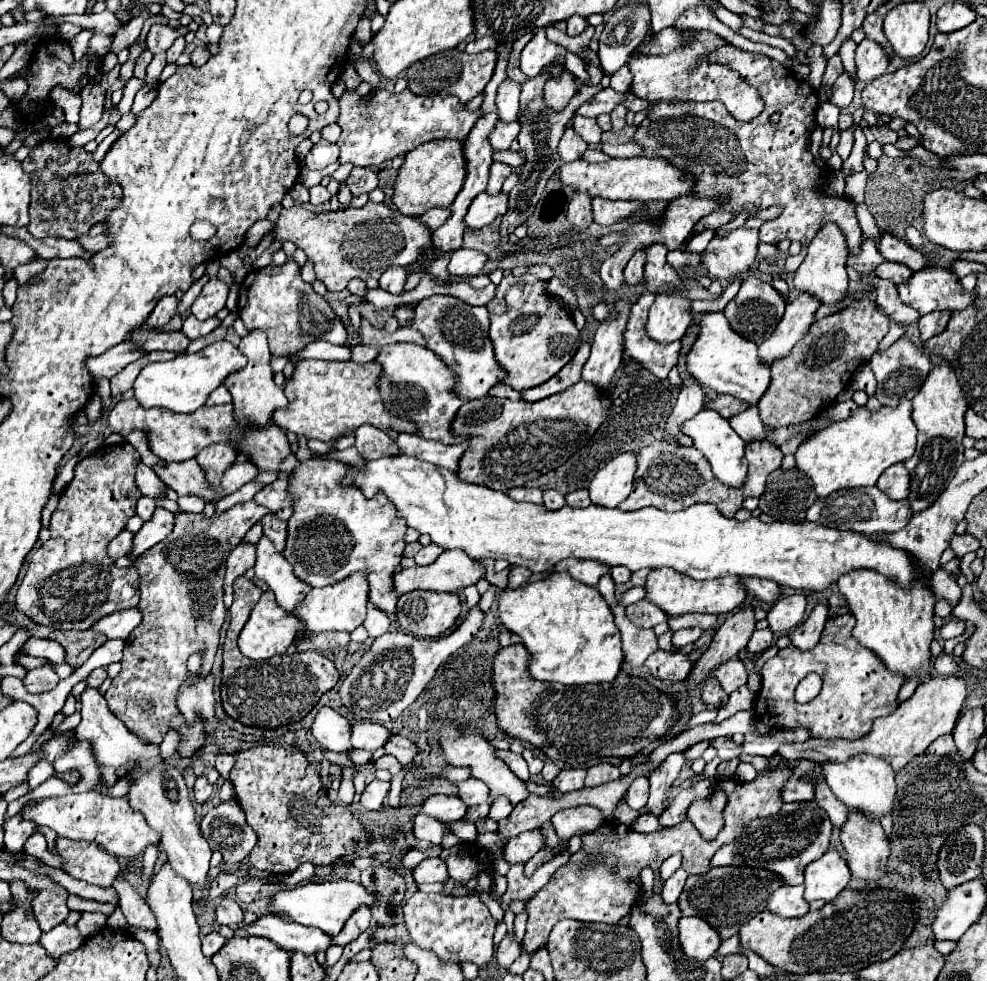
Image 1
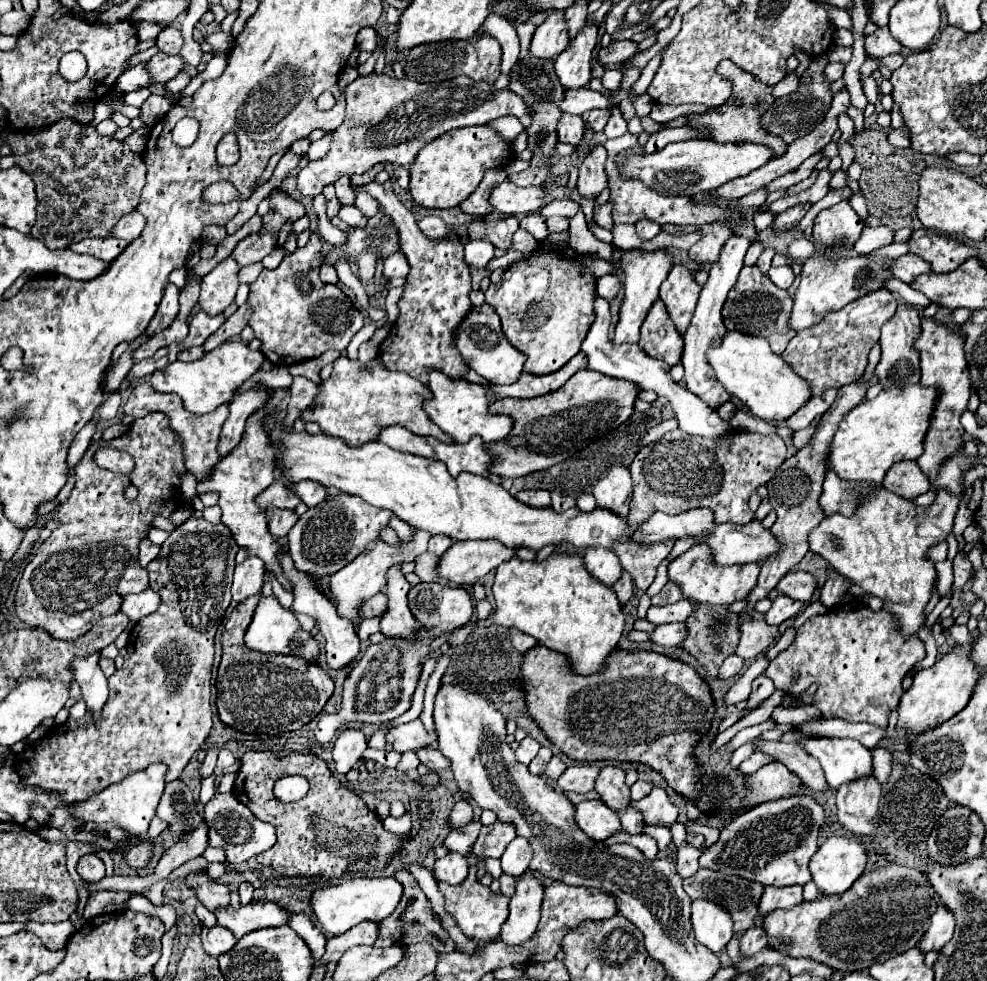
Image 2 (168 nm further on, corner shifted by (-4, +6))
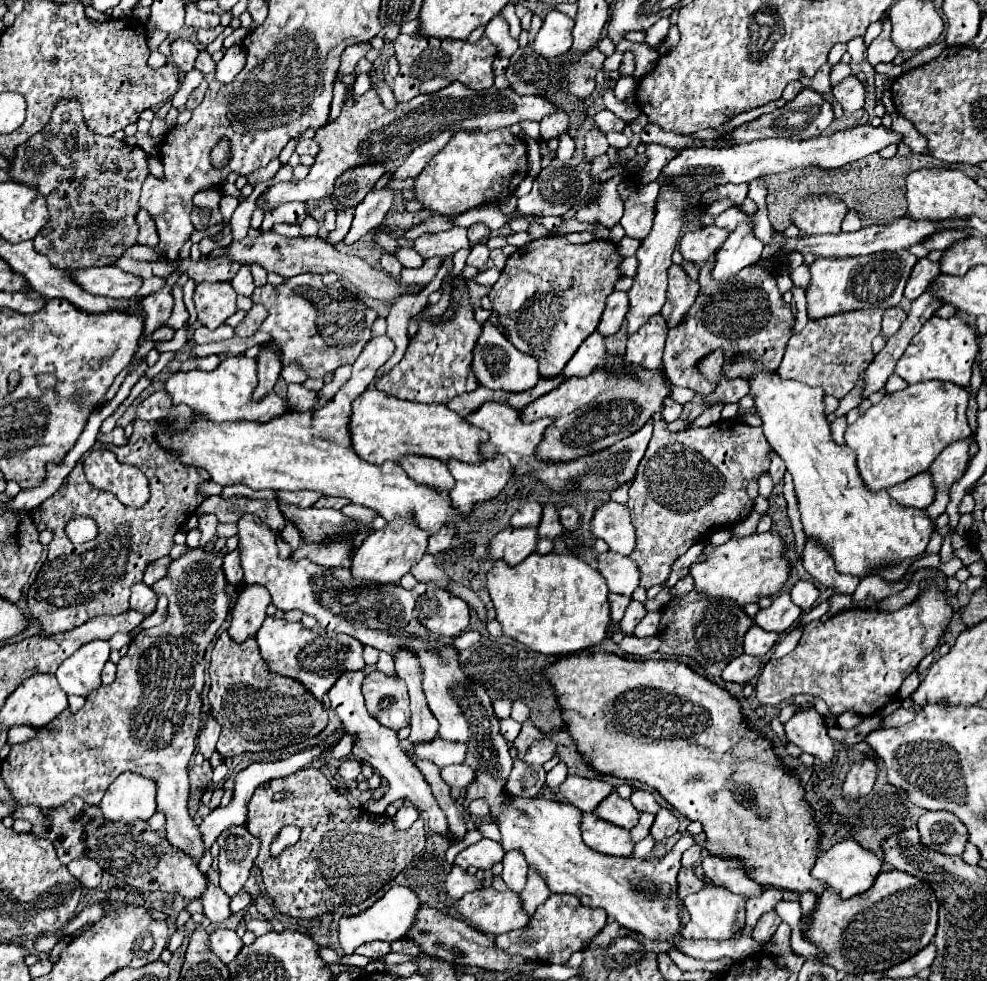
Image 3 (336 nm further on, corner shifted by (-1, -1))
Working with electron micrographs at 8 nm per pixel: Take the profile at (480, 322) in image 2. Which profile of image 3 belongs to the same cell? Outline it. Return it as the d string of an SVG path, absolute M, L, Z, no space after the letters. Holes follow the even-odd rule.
M489 322L483 324L483 332L479 336L479 342L473 352L473 372L477 380L491 388L491 390L505 390L505 392L523 392L533 388L539 382L537 374L537 360L533 356L527 356L519 352L495 326Z

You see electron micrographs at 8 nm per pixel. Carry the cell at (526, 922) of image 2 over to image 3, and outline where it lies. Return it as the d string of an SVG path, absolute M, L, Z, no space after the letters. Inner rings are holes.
M529 868L527 886L521 892L521 900L523 900L525 910L529 914L533 914L537 910L537 906L543 904L549 896L551 896L551 890L549 890L549 886L545 886L545 880L541 878L541 874L537 874L537 870Z

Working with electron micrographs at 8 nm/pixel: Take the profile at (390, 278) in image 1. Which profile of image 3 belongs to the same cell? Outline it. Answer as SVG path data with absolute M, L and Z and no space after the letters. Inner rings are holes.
M383 254L383 256L381 256L381 268L383 268L389 276L393 276L393 278L397 278L397 276L401 274L401 270L403 270L401 262L399 262L397 256L393 256L393 254Z

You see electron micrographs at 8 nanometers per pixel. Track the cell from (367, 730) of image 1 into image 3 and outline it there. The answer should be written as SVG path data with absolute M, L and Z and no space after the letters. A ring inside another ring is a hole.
M435 738L427 744L413 746L413 756L421 760L431 760L439 768L449 764L463 764L465 762L465 744L463 742L445 742L443 738Z

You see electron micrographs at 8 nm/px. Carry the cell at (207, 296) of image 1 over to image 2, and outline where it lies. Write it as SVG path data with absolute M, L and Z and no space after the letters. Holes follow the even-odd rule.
M232 257L220 261L208 275L202 277L202 291L200 291L200 309L208 315L222 313L236 295L238 289L238 263Z

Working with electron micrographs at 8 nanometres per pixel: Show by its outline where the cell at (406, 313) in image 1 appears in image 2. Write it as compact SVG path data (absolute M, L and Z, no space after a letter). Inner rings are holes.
M376 181L359 187L352 187L355 192L366 191L370 193L384 211L392 217L398 233L400 233L400 247L402 253L408 259L410 273L404 283L402 299L398 301L400 315L396 323L392 325L388 339L380 345L380 361L388 369L404 371L410 377L428 383L426 369L436 367L450 375L452 379L458 379L466 373L466 363L460 357L456 349L452 349L452 331L458 327L458 323L464 319L464 315L470 311L472 303L468 299L470 293L470 271L464 263L464 245L460 241L460 235L454 227L450 227L448 239L432 241L428 239L414 215L398 201L392 189L384 189Z

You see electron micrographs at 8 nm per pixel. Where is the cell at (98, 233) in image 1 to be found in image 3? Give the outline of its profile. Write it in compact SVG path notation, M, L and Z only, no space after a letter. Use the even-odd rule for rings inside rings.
M139 210L137 222L139 222L139 238L137 238L139 244L155 248L159 244L159 234L157 234L155 222L149 218L149 214L145 210Z

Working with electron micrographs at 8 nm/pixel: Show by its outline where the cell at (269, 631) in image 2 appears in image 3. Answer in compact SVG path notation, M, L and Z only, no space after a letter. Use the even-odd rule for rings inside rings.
M267 616L257 632L257 644L271 672L299 680L303 686L307 686L307 690L313 692L317 700L325 698L325 694L331 690L333 682L337 682L341 674L365 668L365 660L361 656L363 646L361 642L353 640L353 636L327 630L319 634L303 628L301 622L287 622Z

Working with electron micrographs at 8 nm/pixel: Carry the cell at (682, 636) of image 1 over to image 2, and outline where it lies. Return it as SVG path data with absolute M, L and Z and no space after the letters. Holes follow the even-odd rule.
M670 623L670 625L660 625L652 633L652 641L664 647L680 647L680 643L684 641L684 635L688 635L688 629L684 627L684 623Z

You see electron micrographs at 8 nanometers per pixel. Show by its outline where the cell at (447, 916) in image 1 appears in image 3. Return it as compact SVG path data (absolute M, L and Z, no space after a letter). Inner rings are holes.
M481 888L465 894L457 902L457 912L471 920L481 932L493 936L529 924L529 914L525 914L519 894L511 890L497 892L493 888Z

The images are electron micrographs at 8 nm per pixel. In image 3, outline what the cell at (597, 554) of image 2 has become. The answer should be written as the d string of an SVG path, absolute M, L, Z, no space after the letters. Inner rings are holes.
M605 552L599 556L597 570L609 584L609 590L615 594L631 596L639 586L639 568L629 556L621 556L617 552Z

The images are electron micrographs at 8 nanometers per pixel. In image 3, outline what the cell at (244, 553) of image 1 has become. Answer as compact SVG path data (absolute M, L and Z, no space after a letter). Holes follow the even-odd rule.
M245 586L231 614L229 636L239 644L245 642L247 638L253 638L267 616L269 604L271 604L269 590L265 590L263 586Z

